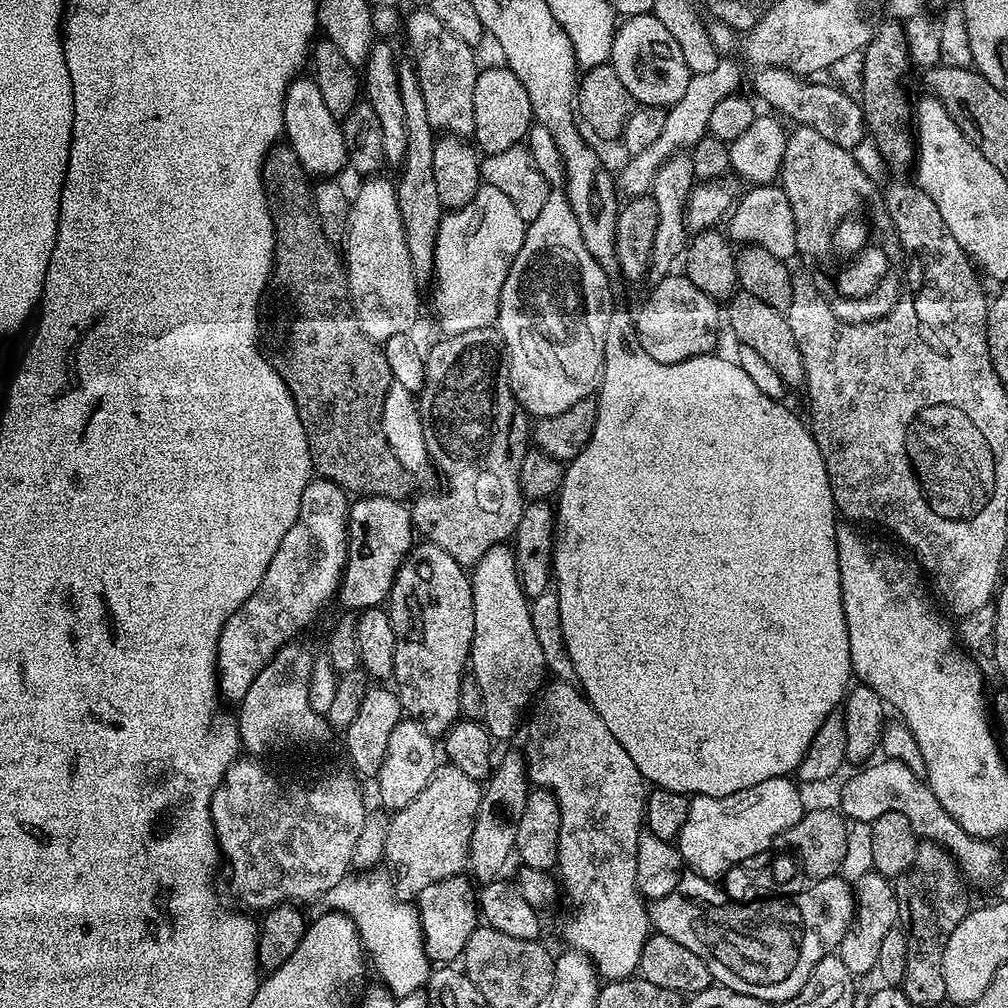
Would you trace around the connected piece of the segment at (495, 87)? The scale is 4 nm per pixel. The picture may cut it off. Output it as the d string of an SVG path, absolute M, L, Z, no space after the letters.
M507 66L477 71L474 82L474 144L481 153L498 154L517 147L534 123L530 94Z

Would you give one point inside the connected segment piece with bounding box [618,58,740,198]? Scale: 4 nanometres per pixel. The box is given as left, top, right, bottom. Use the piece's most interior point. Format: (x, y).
(686, 122)

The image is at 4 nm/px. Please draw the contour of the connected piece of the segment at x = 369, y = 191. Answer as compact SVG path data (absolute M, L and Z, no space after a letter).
M380 177L363 179L356 194L353 193L344 227L344 261L349 300L359 324L369 338L383 344L396 335L411 333L415 329L420 312L420 286L406 245L395 183Z

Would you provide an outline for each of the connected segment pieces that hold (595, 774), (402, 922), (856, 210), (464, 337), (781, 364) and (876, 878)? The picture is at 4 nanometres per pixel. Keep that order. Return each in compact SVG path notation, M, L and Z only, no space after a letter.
M559 679L545 683L531 705L527 720L528 741L522 747L522 755L528 783L552 792L560 807L555 871L563 895L568 895L572 903L572 917L564 924L564 940L568 943L565 945L588 957L605 981L629 979L639 969L642 946L650 935L646 904L636 893L638 838L645 827L646 781L638 766L634 766L634 758L622 750L622 742L610 734L606 722L602 722L588 697L575 683Z
M387 871L384 872L344 876L338 886L326 890L322 900L328 903L325 905L329 909L344 912L352 919L367 959L380 975L379 983L399 998L419 992L427 985L430 961L424 949L420 915L416 912L415 903L399 900L393 877Z
M797 125L794 130L788 135L778 180L794 214L796 253L808 267L817 271L815 285L836 316L851 324L880 320L899 301L903 269L900 240L885 197L878 192L873 177L856 164L849 149L829 142L808 126Z
M495 327L483 328L482 330L466 330L466 334L458 334L457 336L444 336L432 349L427 349L424 362L425 382L418 393L422 430L425 431L426 450L428 451L431 467L433 469L436 467L444 475L444 484L448 487L448 492L440 492L437 496L417 495L410 504L412 522L415 531L419 535L421 532L424 535L421 537L427 543L442 546L442 550L446 550L446 554L450 554L450 558L454 558L454 562L465 566L475 566L482 558L482 554L486 554L486 550L511 541L518 530L518 522L522 518L526 503L524 495L520 492L520 471L522 470L522 458L530 450L530 420L524 409L517 404L515 396L512 395L504 340Z
M743 290L733 292L726 307L726 324L732 327L737 341L756 351L778 373L778 378L782 378L785 386L799 389L804 382L802 354L795 345L793 331L790 330L785 313L774 310L774 306L766 306L766 302L761 302L759 298L754 298L754 294Z
M875 870L862 874L862 878L854 881L854 892L858 899L855 901L855 916L840 942L838 955L844 963L844 968L850 970L854 978L860 978L867 972L876 972L878 953L882 942L890 930L897 927L900 919L898 898L893 881Z

